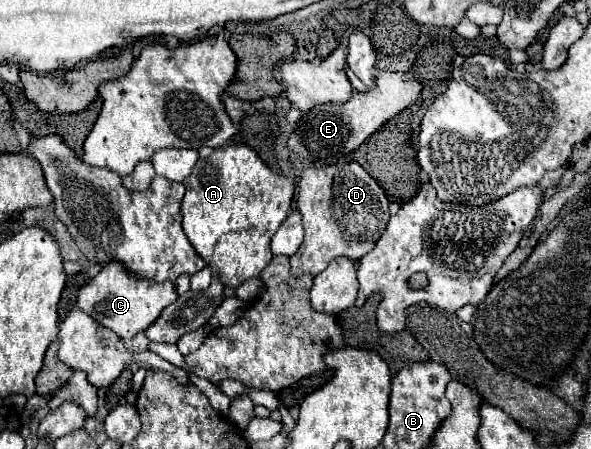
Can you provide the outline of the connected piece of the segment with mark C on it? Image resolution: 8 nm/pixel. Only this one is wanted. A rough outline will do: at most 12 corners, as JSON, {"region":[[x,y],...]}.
{"region":[[109,264],[77,308],[129,340],[177,300],[175,284]]}

